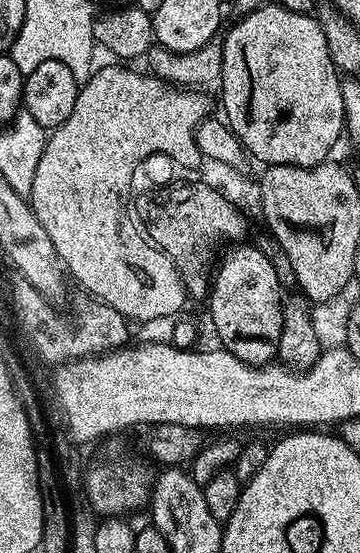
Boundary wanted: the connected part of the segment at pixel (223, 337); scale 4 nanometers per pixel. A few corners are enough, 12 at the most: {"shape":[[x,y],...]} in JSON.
{"shape":[[254,245],[209,287],[222,350],[251,367],[279,354],[284,292]]}

